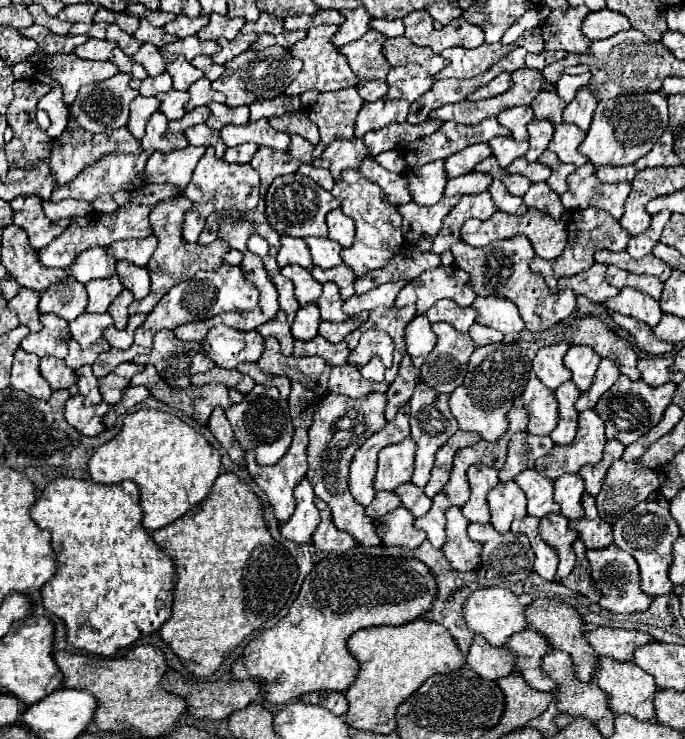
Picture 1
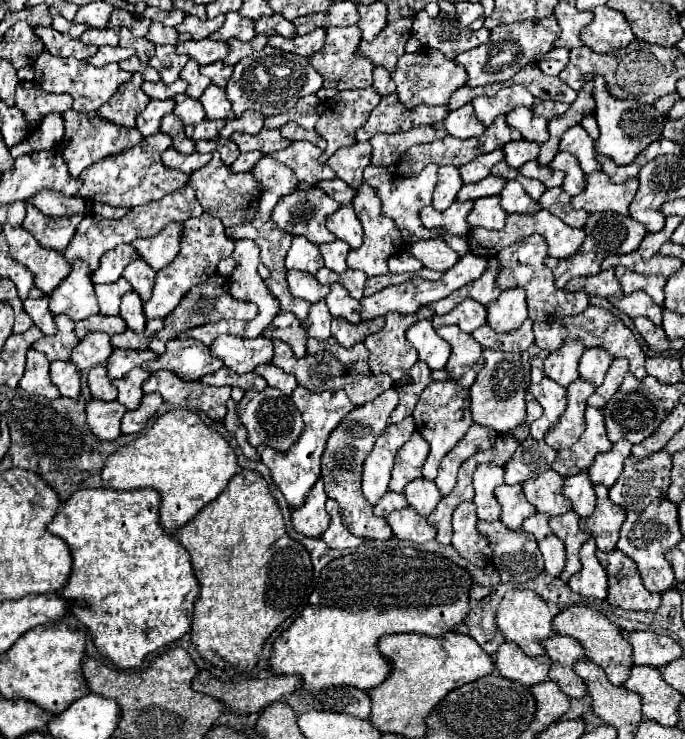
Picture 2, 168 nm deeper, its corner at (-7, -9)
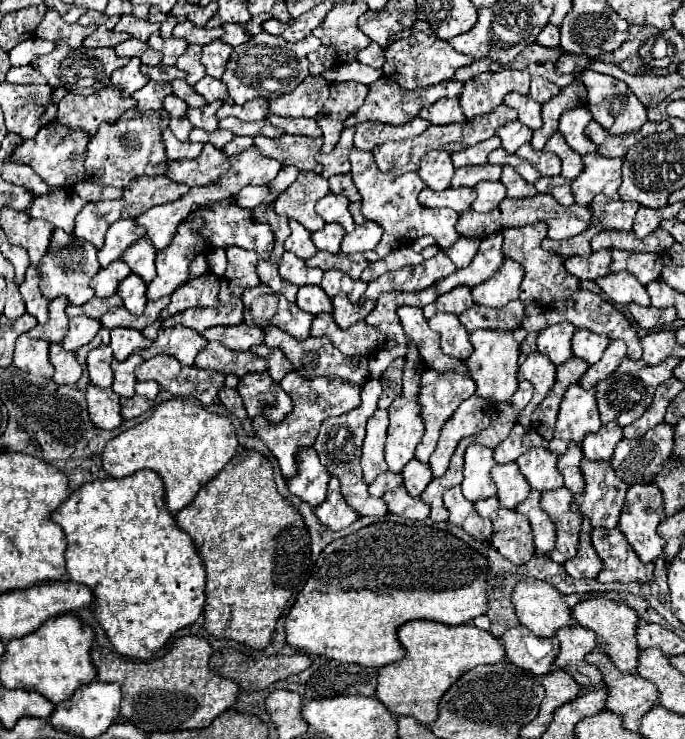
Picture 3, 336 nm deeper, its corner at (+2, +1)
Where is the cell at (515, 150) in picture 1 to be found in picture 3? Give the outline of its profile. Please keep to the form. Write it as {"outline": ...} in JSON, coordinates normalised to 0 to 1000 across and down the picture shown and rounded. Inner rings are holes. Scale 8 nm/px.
{"outline":[[[746,164],[746,166],[726,175],[726,183],[731,185],[731,199],[740,207],[752,207],[761,196],[775,194],[775,180],[778,177],[758,164]]]}

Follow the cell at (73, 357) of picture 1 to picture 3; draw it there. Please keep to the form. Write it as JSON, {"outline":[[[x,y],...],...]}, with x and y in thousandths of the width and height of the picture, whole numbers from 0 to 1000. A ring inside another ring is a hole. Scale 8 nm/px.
{"outline":[[[107,429],[101,432],[101,453],[92,459],[92,472],[98,475],[112,475],[115,470],[133,464],[133,459],[142,453],[147,445],[147,437],[130,429]]]}

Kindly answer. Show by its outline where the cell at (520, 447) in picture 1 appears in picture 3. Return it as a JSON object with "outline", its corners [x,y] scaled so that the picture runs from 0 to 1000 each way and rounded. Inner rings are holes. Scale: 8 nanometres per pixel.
{"outline":[[[752,575],[743,586],[743,591],[737,597],[731,597],[731,602],[723,605],[723,624],[726,627],[746,627],[755,624],[758,616],[769,613],[769,608],[778,605],[796,605],[799,608],[801,597],[796,597],[787,586],[781,586],[781,581],[775,578],[764,578],[764,575]]]}

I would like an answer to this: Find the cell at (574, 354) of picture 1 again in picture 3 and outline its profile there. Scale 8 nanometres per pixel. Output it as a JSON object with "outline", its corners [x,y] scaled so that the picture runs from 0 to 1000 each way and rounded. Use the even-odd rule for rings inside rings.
{"outline":[[[842,445],[839,453],[836,453],[834,467],[836,467],[836,480],[839,483],[857,488],[860,494],[869,494],[877,486],[880,475],[886,472],[889,459],[880,456],[880,453],[863,451],[857,445]]]}

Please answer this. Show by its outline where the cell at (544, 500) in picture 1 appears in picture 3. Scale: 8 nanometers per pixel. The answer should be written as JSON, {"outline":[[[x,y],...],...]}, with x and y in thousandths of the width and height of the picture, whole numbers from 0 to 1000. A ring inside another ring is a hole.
{"outline":[[[775,608],[755,621],[761,640],[781,664],[810,664],[822,659],[822,645],[813,637],[813,621],[801,608]]]}

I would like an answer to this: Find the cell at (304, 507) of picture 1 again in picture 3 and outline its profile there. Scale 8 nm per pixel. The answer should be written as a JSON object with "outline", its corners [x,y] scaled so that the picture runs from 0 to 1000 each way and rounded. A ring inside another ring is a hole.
{"outline":[[[457,605],[439,608],[434,618],[434,643],[419,651],[422,664],[454,686],[466,686],[477,670],[477,635],[469,629]]]}

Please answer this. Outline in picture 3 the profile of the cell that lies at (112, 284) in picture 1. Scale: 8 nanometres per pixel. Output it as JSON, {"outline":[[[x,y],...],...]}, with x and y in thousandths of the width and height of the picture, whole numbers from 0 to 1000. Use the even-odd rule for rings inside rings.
{"outline":[[[165,353],[159,361],[147,364],[133,378],[133,391],[139,402],[162,402],[171,394],[171,386],[191,369],[191,364],[180,353]]]}

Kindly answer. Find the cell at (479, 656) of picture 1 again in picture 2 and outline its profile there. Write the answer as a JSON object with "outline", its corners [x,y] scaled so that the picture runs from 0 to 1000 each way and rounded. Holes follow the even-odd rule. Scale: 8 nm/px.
{"outline":[[[745,867],[733,870],[721,892],[724,892],[724,905],[730,913],[747,922],[765,924],[768,930],[785,927],[788,922],[800,919],[803,889],[800,886],[774,889],[759,876],[753,876],[753,870],[745,870]]]}

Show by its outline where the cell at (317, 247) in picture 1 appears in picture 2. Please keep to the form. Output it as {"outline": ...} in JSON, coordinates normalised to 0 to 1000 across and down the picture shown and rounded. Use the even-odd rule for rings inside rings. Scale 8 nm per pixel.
{"outline":[[[491,323],[485,329],[467,332],[467,342],[470,342],[476,359],[485,367],[491,367],[491,369],[502,369],[508,364],[505,361],[505,345],[508,345],[508,340],[511,340],[511,332],[496,326],[496,323]]]}

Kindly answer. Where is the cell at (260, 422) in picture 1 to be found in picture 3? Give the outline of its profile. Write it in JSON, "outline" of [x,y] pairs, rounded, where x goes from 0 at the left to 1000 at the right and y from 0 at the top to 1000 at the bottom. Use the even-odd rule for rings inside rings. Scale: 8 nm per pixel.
{"outline":[[[390,502],[364,505],[349,513],[346,529],[361,553],[361,564],[369,570],[375,562],[387,564],[396,575],[410,572],[428,553],[425,537],[396,513]]]}

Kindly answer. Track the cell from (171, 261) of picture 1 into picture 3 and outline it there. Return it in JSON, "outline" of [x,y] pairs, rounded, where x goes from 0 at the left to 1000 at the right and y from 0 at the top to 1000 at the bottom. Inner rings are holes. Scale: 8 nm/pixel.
{"outline":[[[282,291],[267,296],[250,332],[238,337],[226,350],[229,375],[215,386],[218,407],[247,402],[258,388],[276,380],[276,361],[282,350],[302,340],[296,321],[291,321],[291,304],[296,304],[296,299]]]}

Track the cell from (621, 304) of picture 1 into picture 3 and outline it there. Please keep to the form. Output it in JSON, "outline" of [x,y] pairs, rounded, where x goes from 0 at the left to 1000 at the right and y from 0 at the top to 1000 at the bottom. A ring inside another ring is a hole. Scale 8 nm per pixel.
{"outline":[[[915,367],[889,369],[886,375],[880,375],[869,383],[901,413],[918,413],[918,410],[930,410],[930,413],[939,413],[939,415],[947,413],[947,399],[945,399],[942,388]]]}

